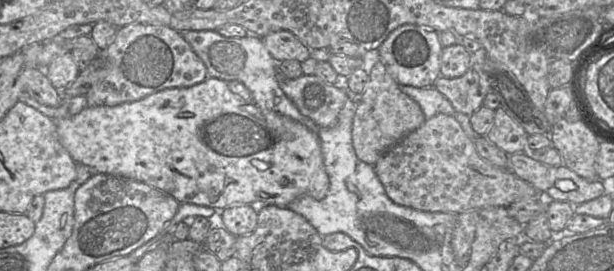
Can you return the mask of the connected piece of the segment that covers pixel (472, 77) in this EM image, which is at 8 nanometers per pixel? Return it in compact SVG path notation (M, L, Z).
M482 47L473 55L473 61L467 72L458 78L439 76L435 88L460 113L471 115L483 105L485 96L490 92L487 75L483 71L483 56L487 53Z

